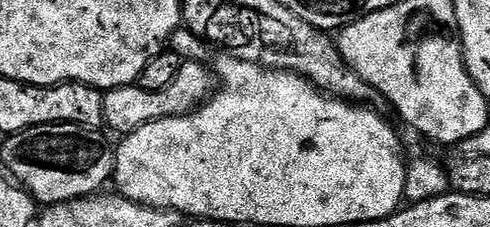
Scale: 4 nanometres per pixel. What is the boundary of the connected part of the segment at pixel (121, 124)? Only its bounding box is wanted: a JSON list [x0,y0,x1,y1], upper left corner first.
[103,60,211,135]

